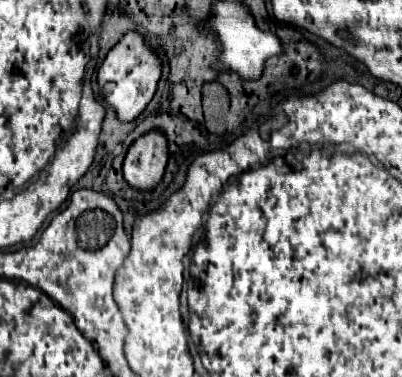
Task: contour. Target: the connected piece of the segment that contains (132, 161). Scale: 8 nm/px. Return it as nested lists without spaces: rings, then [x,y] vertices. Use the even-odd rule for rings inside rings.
[[[148,132],[140,136],[124,158],[124,180],[140,190],[152,192],[164,176],[168,162],[166,138],[162,132]]]

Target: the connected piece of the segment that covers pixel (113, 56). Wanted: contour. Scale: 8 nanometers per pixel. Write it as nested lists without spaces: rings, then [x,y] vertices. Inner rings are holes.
[[[126,34],[106,56],[98,70],[98,86],[102,86],[104,100],[114,108],[120,122],[136,120],[156,92],[156,84],[160,80],[160,60],[158,56],[144,44],[140,34]]]

